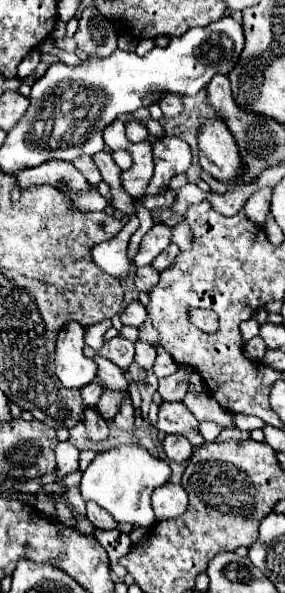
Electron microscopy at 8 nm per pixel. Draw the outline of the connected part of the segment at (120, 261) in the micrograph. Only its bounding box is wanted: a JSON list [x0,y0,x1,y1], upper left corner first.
[91,215,140,281]

